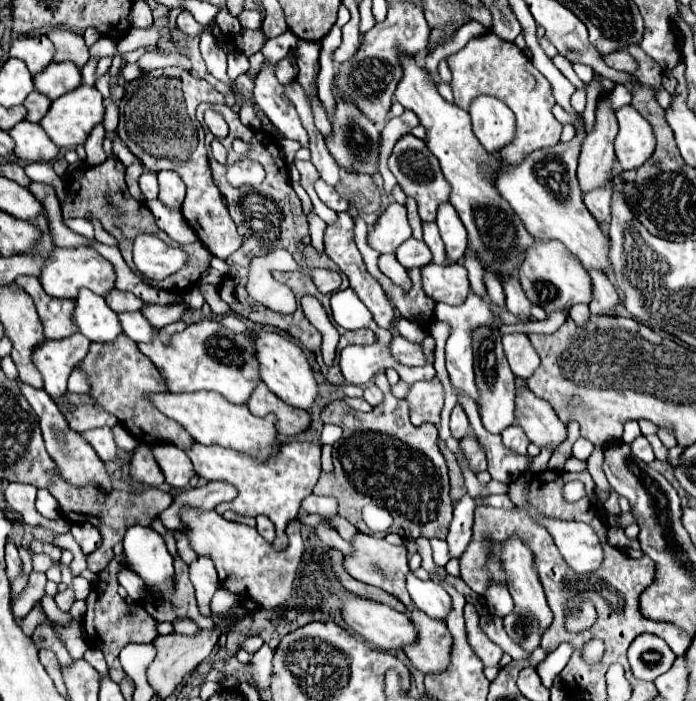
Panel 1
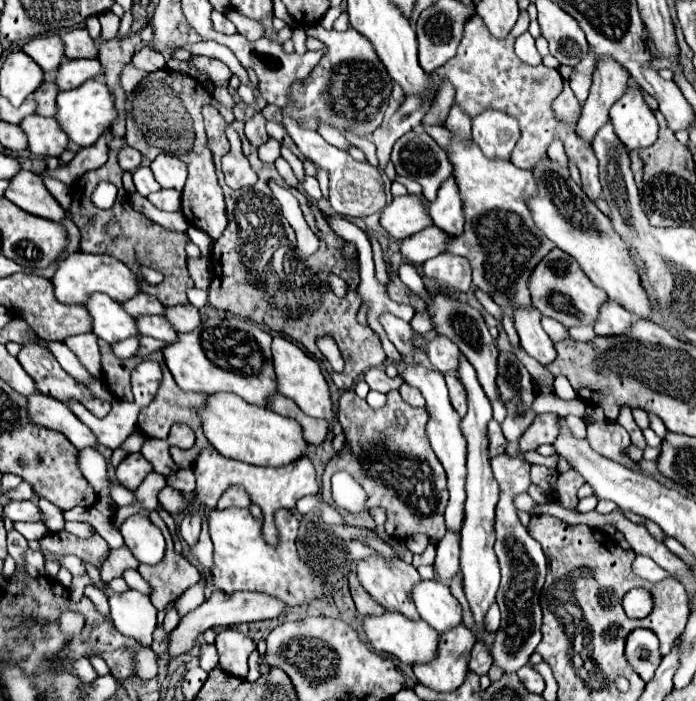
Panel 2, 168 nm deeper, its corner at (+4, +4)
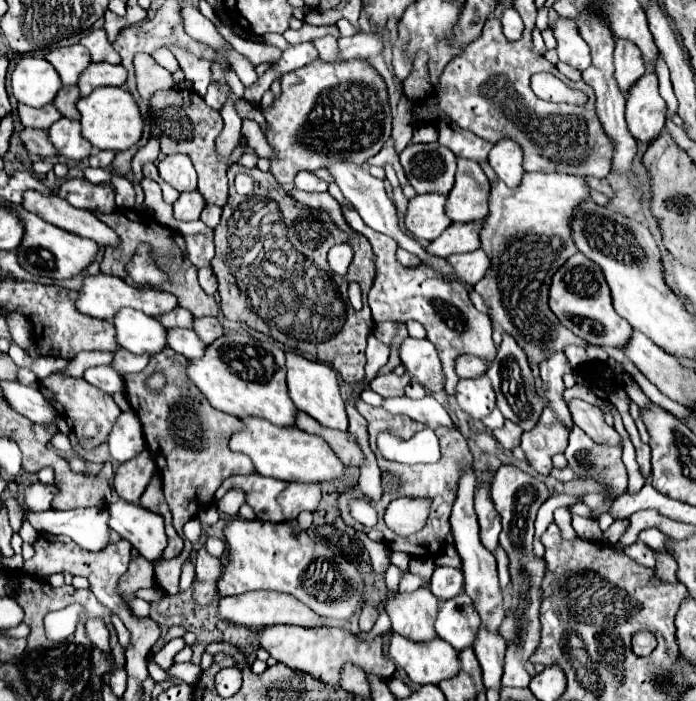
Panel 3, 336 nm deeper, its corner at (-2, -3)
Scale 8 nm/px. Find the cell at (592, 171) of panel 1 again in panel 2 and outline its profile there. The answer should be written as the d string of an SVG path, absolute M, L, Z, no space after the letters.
M612 57L598 59L598 67L592 75L590 95L584 103L582 117L576 125L576 133L586 143L592 143L596 131L608 123L608 109L624 95L628 89L630 75L620 67L620 63L612 61Z

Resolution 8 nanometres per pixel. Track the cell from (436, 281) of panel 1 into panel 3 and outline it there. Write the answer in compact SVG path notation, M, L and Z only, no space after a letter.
M482 248L466 254L452 254L448 256L448 262L452 264L454 272L458 274L458 280L474 286L478 280L484 278L486 270L490 268L490 258Z

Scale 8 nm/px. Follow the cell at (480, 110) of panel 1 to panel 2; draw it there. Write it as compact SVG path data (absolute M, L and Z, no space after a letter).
M484 111L472 119L472 139L486 157L508 159L520 129L516 119L504 111Z

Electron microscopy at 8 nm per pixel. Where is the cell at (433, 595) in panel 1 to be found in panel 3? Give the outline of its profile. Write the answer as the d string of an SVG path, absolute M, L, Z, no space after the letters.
M462 592L460 596L442 602L434 626L438 636L460 652L472 646L474 634L478 634L480 616L474 610L472 600Z

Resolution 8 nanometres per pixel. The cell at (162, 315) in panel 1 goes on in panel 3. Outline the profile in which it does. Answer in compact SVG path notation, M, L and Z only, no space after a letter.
M198 318L198 320L194 320L194 332L198 332L202 342L210 344L224 334L224 328L218 322L218 318Z

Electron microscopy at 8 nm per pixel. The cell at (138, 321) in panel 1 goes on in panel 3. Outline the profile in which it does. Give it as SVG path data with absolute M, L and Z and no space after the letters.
M184 328L168 330L168 346L186 358L202 358L206 350L206 344L200 342L198 334L194 330L184 330Z

